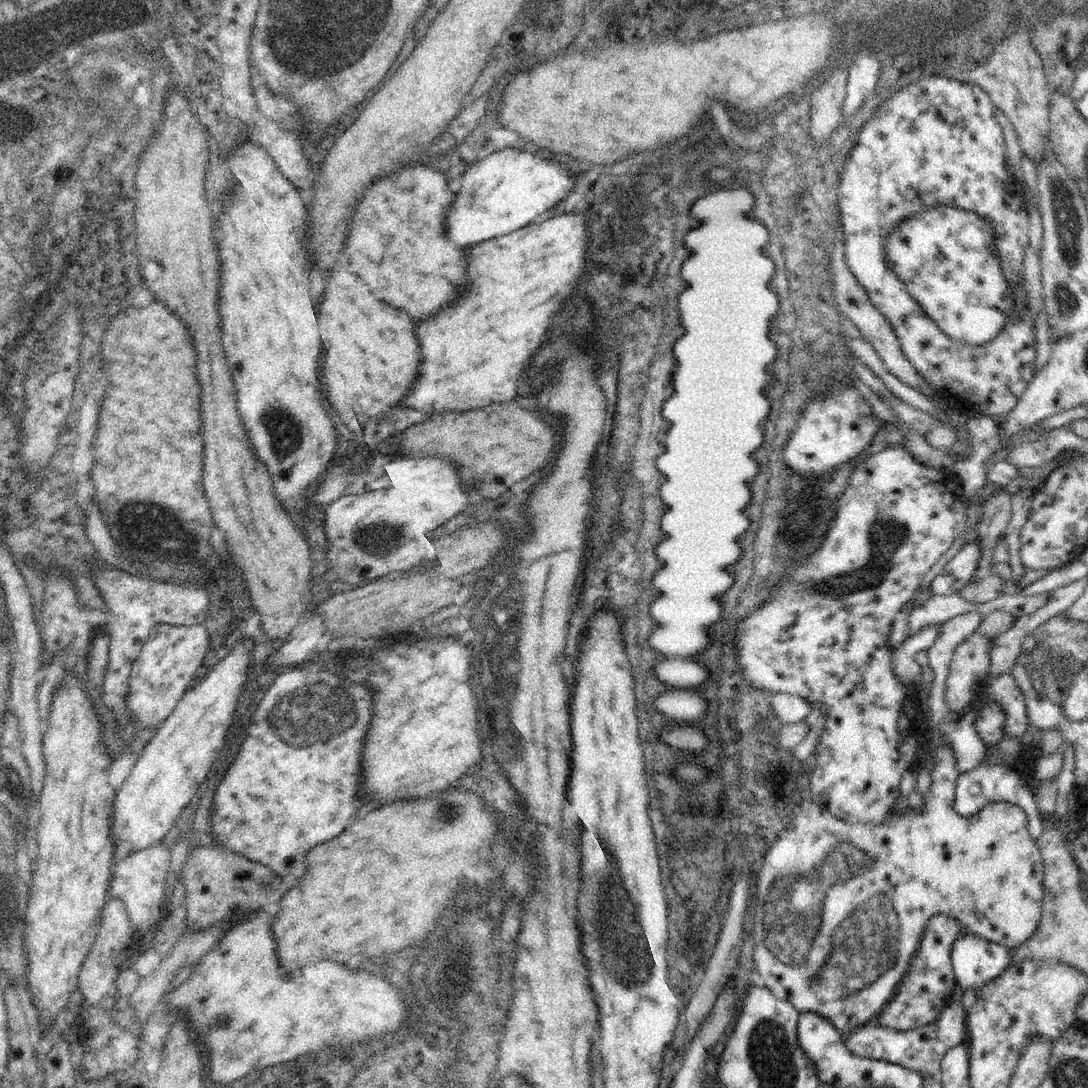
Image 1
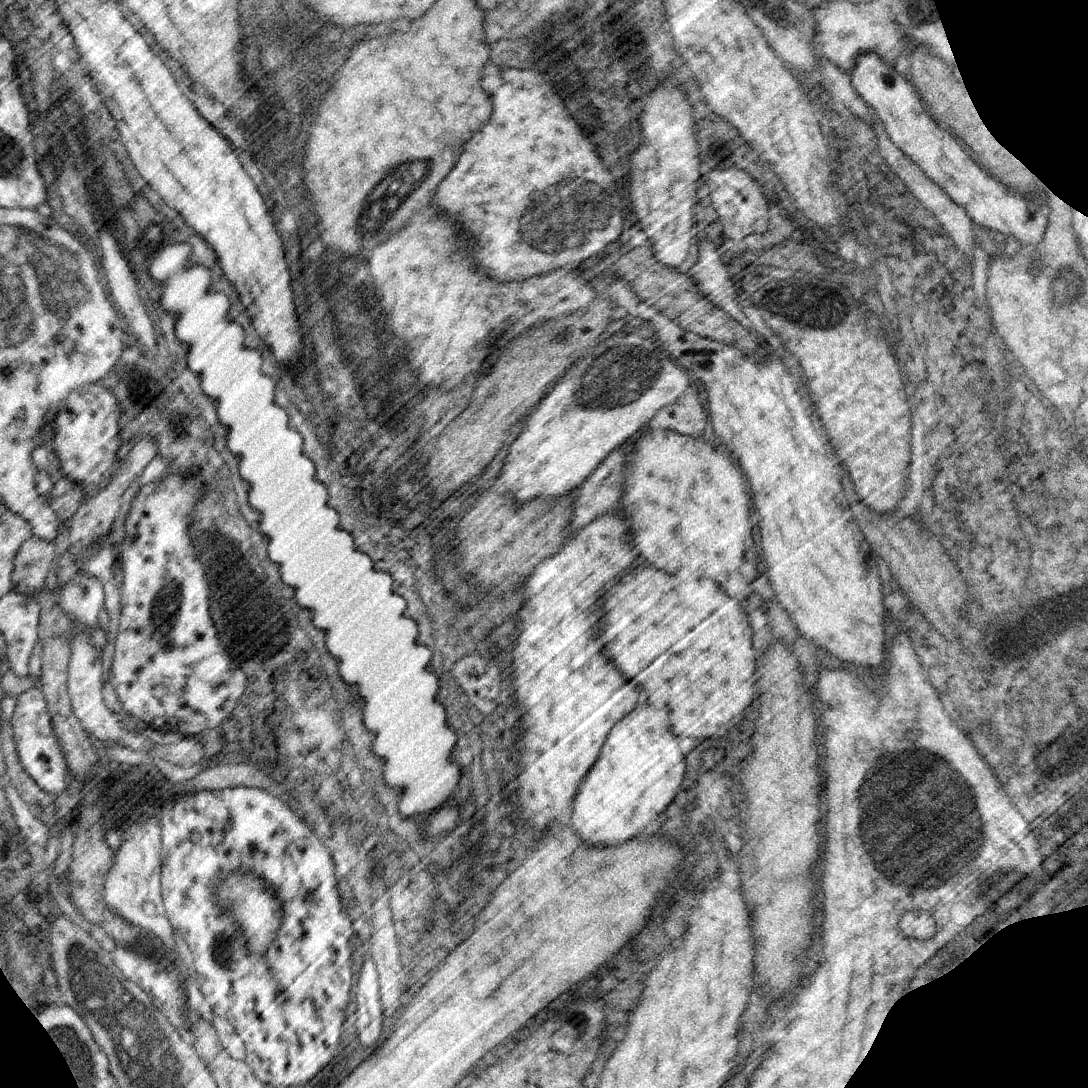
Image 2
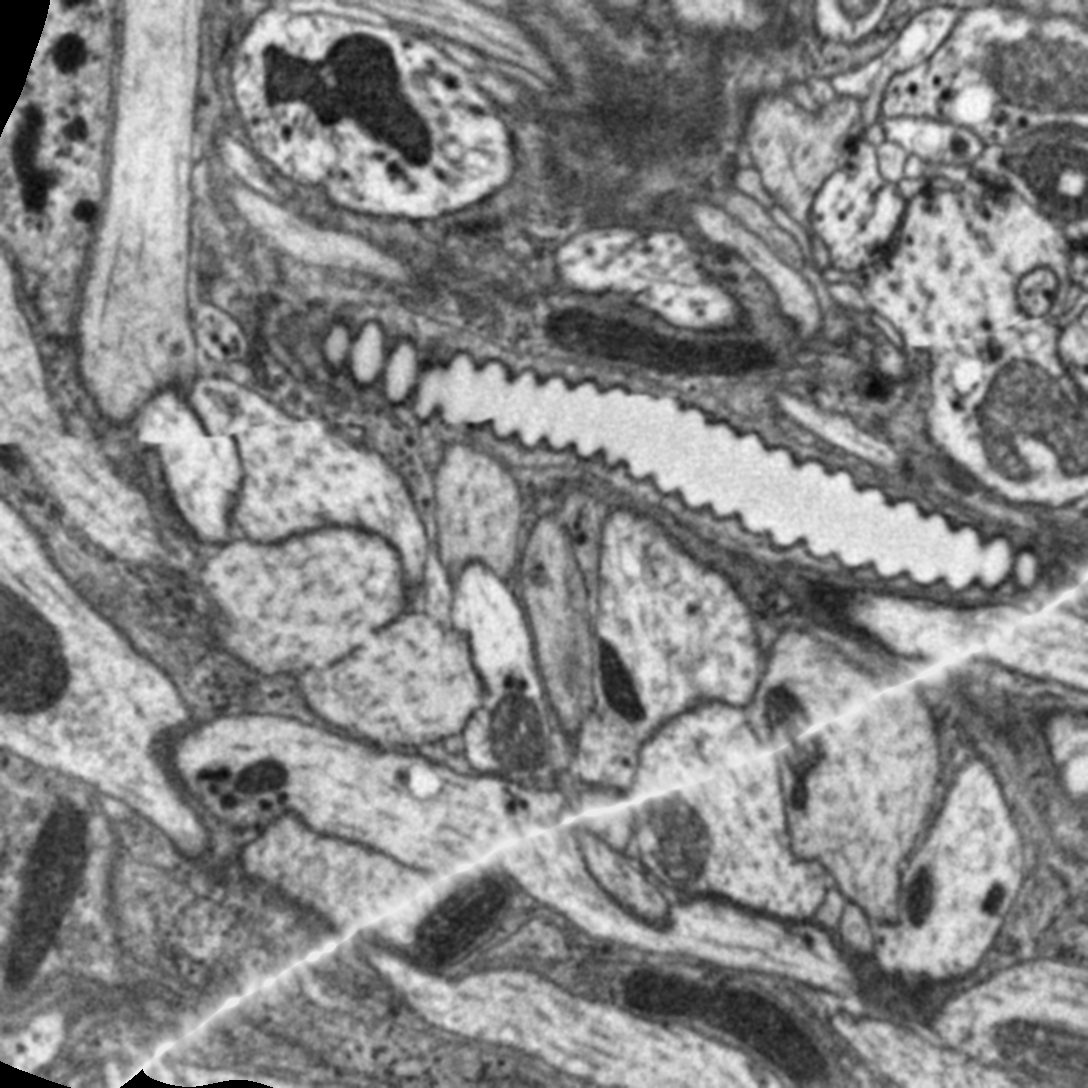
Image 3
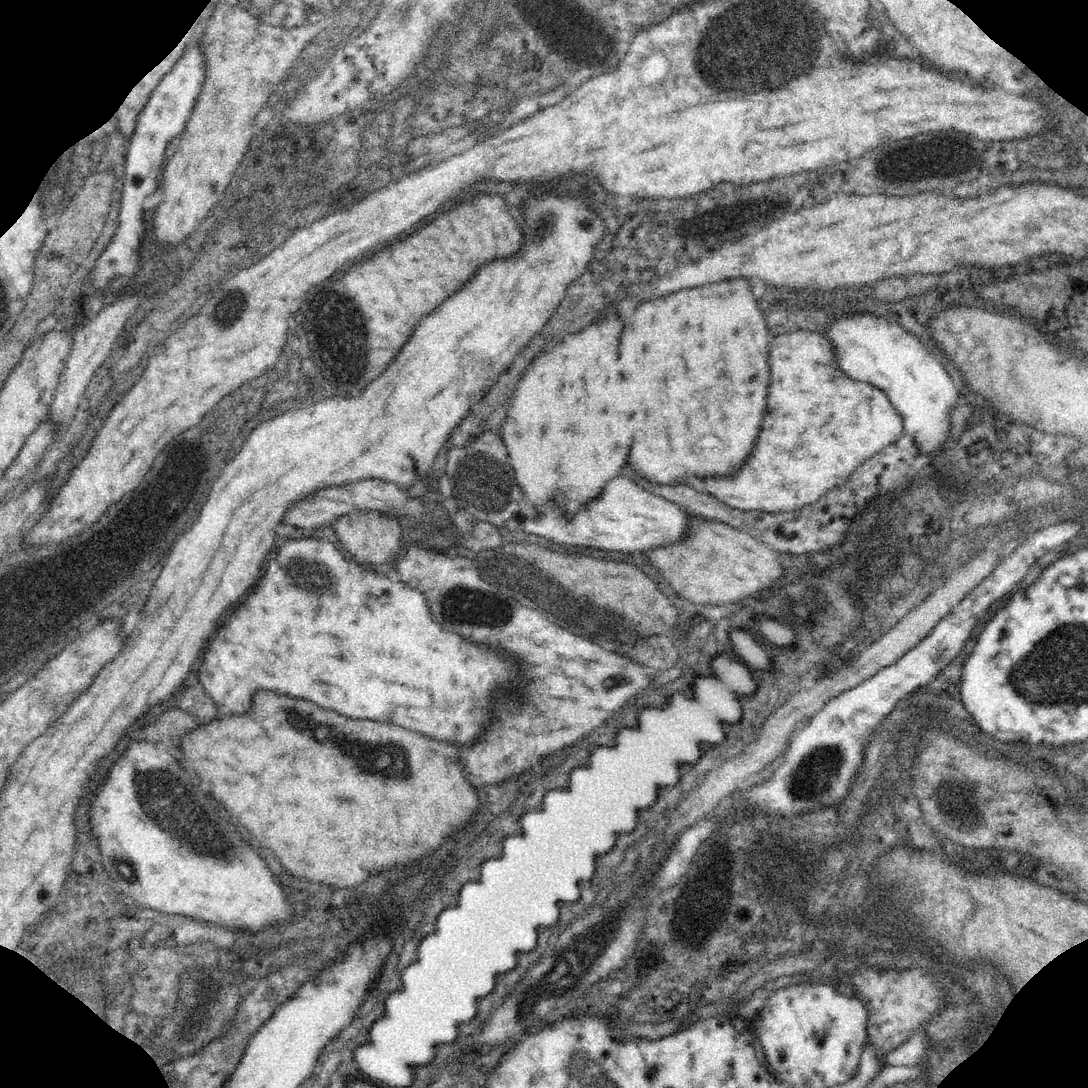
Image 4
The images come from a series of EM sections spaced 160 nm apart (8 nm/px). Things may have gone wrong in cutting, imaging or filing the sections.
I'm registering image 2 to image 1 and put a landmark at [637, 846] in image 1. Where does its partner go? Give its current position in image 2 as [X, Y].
[221, 254]

